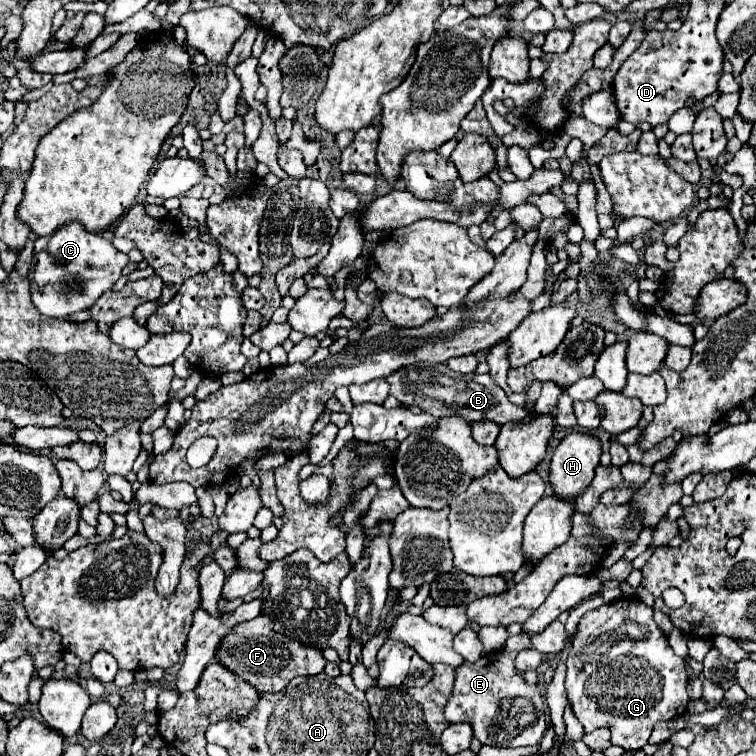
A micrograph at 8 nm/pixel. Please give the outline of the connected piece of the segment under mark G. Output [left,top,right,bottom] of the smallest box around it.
[566,597,690,751]

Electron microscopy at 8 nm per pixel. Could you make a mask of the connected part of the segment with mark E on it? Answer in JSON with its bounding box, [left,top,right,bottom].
[446,635,546,747]

